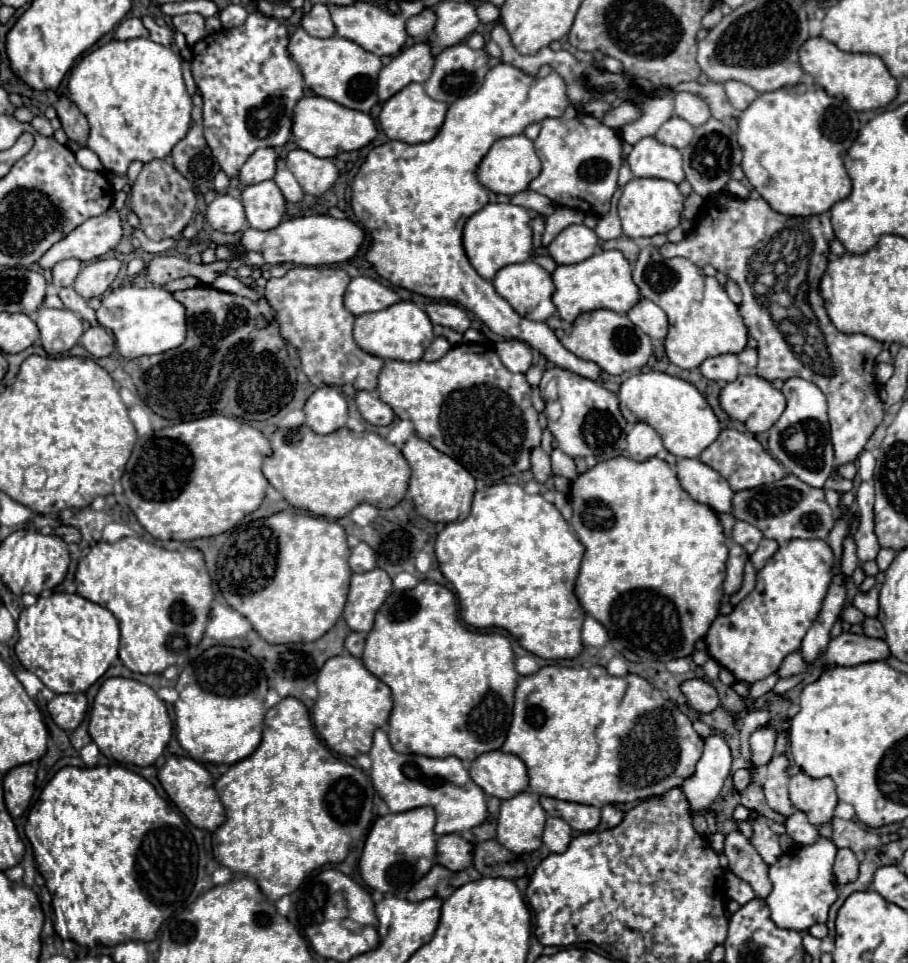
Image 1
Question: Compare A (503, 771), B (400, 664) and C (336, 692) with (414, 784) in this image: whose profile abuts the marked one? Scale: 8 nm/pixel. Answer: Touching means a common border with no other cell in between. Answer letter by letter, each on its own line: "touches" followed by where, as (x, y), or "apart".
A: touches (475, 781)
B: touches (436, 757)
C: touches (372, 739)

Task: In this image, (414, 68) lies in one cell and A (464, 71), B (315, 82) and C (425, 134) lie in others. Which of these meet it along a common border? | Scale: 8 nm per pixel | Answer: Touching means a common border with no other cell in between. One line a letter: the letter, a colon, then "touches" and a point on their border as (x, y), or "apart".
A: touches (431, 71)
B: touches (376, 84)
C: touches (400, 90)

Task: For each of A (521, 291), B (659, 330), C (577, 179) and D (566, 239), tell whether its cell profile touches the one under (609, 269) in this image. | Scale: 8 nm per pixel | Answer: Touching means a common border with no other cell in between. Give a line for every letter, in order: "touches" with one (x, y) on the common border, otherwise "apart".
A: touches (553, 293)
B: touches (632, 306)
C: apart
D: touches (580, 261)

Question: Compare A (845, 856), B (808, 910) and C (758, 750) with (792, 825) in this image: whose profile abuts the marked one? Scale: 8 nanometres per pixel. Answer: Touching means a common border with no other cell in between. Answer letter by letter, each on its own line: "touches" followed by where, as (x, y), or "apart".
A: apart
B: touches (809, 843)
C: apart

